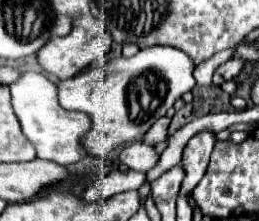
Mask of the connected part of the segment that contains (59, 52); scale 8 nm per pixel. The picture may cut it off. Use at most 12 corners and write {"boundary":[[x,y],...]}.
{"boundary":[[91,16],[71,34],[49,40],[41,68],[59,80],[79,74],[111,48],[109,32]]}

